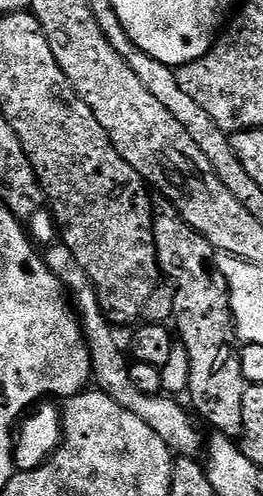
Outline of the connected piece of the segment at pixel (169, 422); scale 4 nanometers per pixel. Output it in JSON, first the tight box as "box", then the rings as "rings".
{"box":[44,242,204,457],"rings":[[[55,242],[50,249],[45,249],[44,259],[48,270],[52,270],[52,274],[56,274],[56,278],[68,293],[69,303],[77,315],[79,324],[82,325],[82,334],[86,338],[86,345],[90,351],[92,380],[97,391],[108,394],[108,398],[112,398],[112,402],[124,406],[124,410],[128,410],[128,414],[136,414],[136,418],[140,418],[140,422],[145,422],[152,430],[152,434],[158,435],[164,442],[164,446],[168,446],[175,457],[197,457],[199,455],[197,452],[203,451],[204,436],[202,440],[197,426],[194,425],[195,417],[189,411],[186,413],[177,404],[179,401],[169,395],[148,396],[140,394],[140,390],[136,390],[130,377],[127,353],[124,351],[123,345],[122,348],[118,345],[118,340],[114,337],[115,329],[102,312],[96,290],[92,286],[88,274],[84,274],[84,266],[80,266],[80,262],[76,262],[76,258],[72,258],[72,250],[68,250],[68,246],[64,243]]]}

